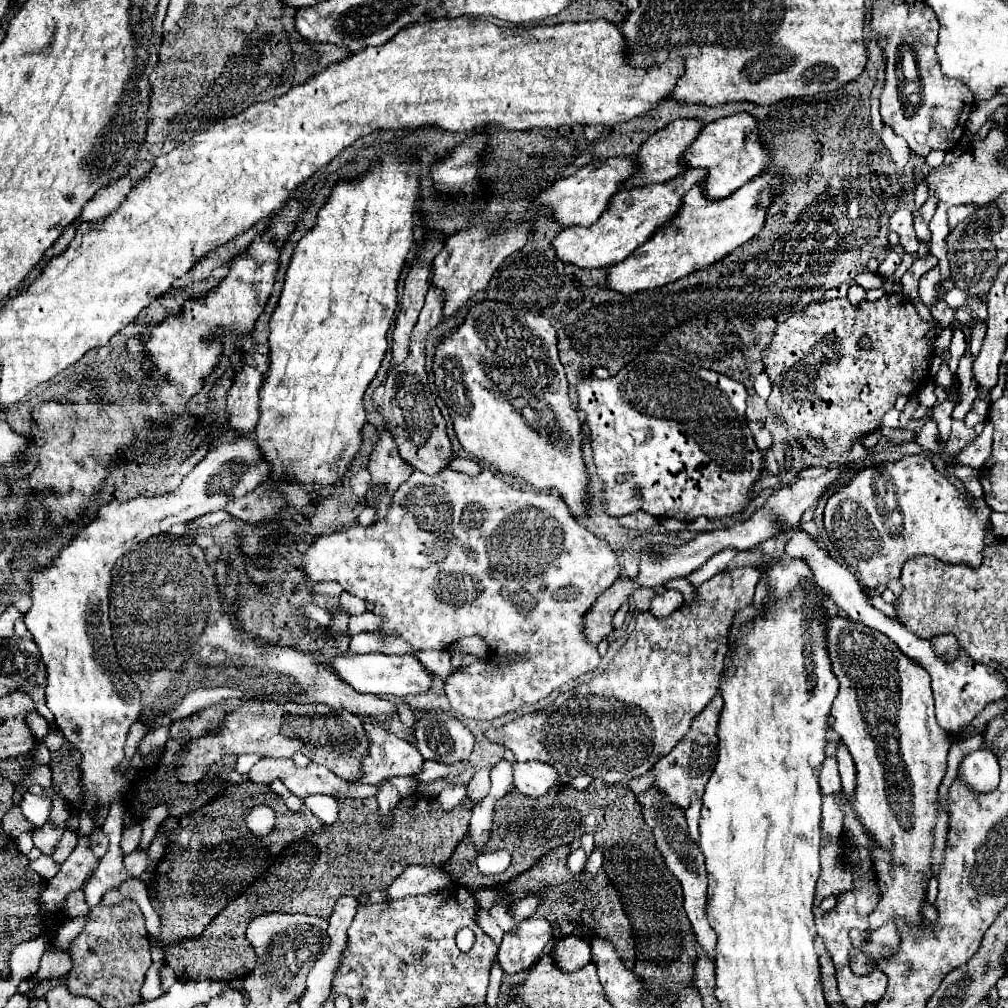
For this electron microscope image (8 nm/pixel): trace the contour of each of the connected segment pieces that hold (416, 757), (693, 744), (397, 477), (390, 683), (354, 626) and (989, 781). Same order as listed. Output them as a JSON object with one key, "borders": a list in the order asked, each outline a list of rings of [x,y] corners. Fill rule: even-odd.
{"borders":[[[[363,723],[363,729],[369,741],[369,751],[367,757],[361,759],[363,777],[353,783],[379,785],[383,779],[415,775],[421,769],[423,757],[413,743],[399,739],[379,723]]],[[[715,695],[715,699],[711,699],[707,703],[707,707],[693,719],[691,731],[685,735],[685,739],[677,743],[677,747],[671,751],[671,755],[665,755],[653,767],[657,787],[663,793],[667,793],[669,799],[681,809],[687,809],[687,803],[691,801],[691,795],[703,797],[705,783],[709,781],[711,771],[713,771],[713,767],[717,763],[717,743],[719,743],[719,739],[717,739],[717,723],[719,723],[721,709],[723,709],[723,699],[721,699],[721,695]]],[[[383,425],[383,431],[379,433],[379,439],[373,445],[373,453],[369,455],[369,465],[371,473],[371,485],[365,493],[365,507],[375,507],[377,509],[377,519],[383,519],[389,511],[391,497],[399,489],[399,485],[413,473],[409,471],[409,465],[399,457],[397,445],[387,429]]],[[[381,653],[353,655],[353,657],[341,655],[331,663],[331,669],[357,693],[371,693],[377,697],[385,697],[385,695],[407,697],[433,689],[433,675],[425,669],[425,665],[419,659],[415,659],[415,655],[401,655],[401,657],[381,655]]],[[[365,611],[363,615],[357,615],[357,617],[351,617],[351,635],[355,633],[361,633],[361,631],[375,631],[381,627],[381,615],[375,615],[371,611]]],[[[979,749],[967,755],[959,767],[959,775],[975,791],[987,793],[999,785],[999,763],[989,749]]]]}

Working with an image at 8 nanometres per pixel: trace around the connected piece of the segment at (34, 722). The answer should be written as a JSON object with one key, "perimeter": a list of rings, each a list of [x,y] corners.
{"perimeter":[[[33,711],[31,717],[27,717],[27,725],[29,725],[29,729],[33,731],[33,735],[37,739],[43,739],[47,735],[47,731],[49,731],[49,723],[39,713],[35,713],[35,711]]]}

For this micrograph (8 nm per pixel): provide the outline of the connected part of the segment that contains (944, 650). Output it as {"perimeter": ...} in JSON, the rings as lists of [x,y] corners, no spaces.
{"perimeter":[[[947,633],[947,635],[941,635],[941,637],[933,637],[931,641],[935,641],[935,651],[939,651],[939,655],[955,655],[955,651],[959,649],[959,643],[957,643],[957,637]]]}

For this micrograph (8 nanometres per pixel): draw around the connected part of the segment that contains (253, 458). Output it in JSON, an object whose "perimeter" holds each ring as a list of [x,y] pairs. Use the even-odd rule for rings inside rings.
{"perimeter":[[[253,435],[223,439],[193,467],[175,491],[161,497],[135,497],[125,503],[111,501],[101,505],[97,517],[79,529],[51,567],[27,575],[31,581],[33,605],[25,613],[25,625],[47,663],[47,707],[55,715],[55,723],[63,731],[63,737],[81,753],[77,767],[81,769],[85,793],[81,799],[83,807],[77,809],[77,813],[87,813],[87,809],[93,807],[95,831],[89,835],[89,841],[97,857],[103,857],[109,845],[107,839],[101,837],[101,825],[107,817],[109,803],[121,799],[131,787],[129,779],[119,773],[119,765],[125,757],[123,745],[129,727],[141,713],[139,689],[121,669],[111,637],[109,588],[113,565],[133,545],[165,533],[175,523],[185,523],[223,509],[227,501],[243,497],[259,487],[267,475],[269,465],[263,461]],[[61,653],[81,655],[71,661],[73,665],[61,665]]]}

